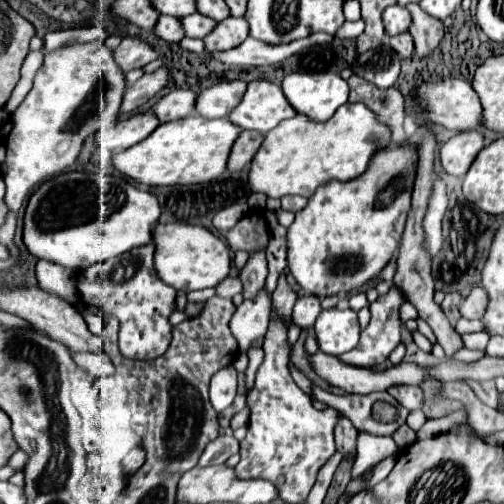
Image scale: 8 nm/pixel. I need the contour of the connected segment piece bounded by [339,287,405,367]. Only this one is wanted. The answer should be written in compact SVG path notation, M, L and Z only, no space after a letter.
M391 287L385 297L371 303L371 321L367 329L361 331L359 345L343 353L339 359L357 367L381 365L401 341L399 305L403 301L403 293L397 287Z

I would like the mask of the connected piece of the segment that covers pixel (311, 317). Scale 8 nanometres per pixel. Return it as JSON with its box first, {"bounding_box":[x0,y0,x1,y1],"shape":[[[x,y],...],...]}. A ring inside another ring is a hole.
{"bounding_box":[291,295,321,329],"shape":[[[301,295],[293,307],[291,319],[301,327],[301,329],[311,329],[317,315],[321,313],[321,301],[315,295]]]}

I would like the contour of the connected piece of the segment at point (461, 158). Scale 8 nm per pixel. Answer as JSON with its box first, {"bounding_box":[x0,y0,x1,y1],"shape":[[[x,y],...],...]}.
{"bounding_box":[439,131,483,177],"shape":[[[463,131],[443,143],[439,157],[441,165],[449,175],[463,177],[477,153],[483,149],[483,135],[479,131]]]}

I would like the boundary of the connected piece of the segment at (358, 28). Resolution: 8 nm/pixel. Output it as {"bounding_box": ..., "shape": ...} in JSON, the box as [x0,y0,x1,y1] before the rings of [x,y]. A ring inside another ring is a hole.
{"bounding_box":[337,19,365,39],"shape":[[[361,19],[361,21],[357,21],[357,23],[345,23],[339,31],[337,31],[337,37],[339,39],[355,39],[355,37],[359,37],[361,33],[363,33],[363,29],[365,29],[365,21]]]}

